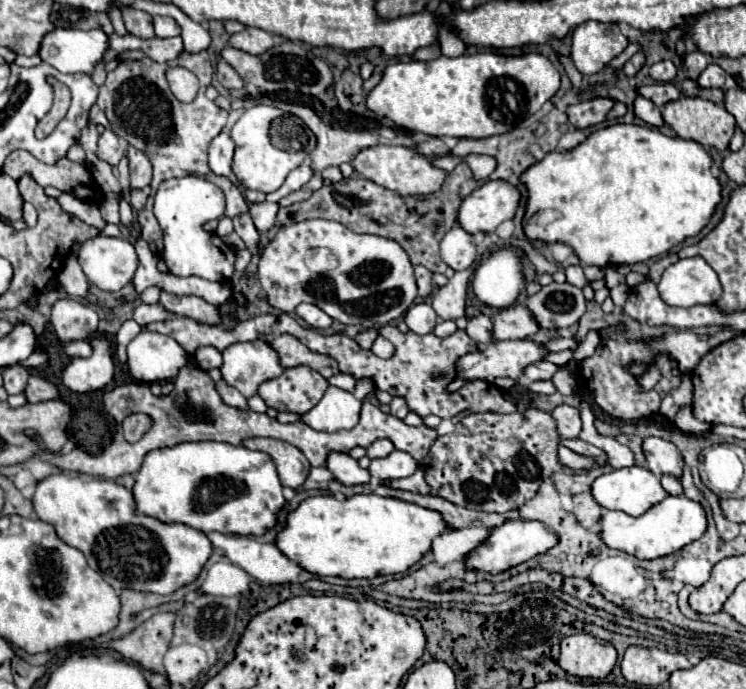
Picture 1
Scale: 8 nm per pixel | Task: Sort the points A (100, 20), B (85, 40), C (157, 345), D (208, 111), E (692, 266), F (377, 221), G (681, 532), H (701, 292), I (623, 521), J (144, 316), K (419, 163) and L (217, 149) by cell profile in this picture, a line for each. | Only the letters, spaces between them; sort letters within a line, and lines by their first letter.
A
B
C
D
E H
F
G I
J
K
L

